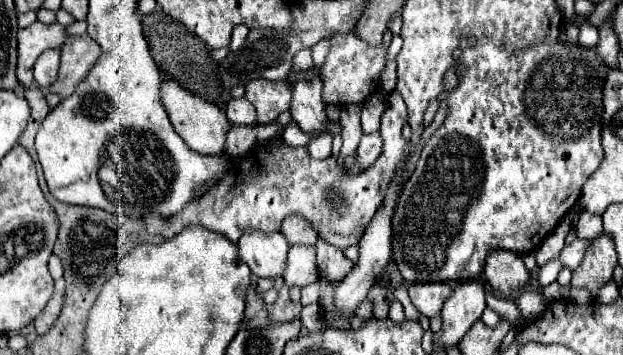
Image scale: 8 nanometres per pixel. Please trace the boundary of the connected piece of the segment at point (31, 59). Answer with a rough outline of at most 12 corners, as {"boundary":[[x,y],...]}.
{"boundary":[[33,22],[17,32],[17,80],[33,84],[33,64],[61,48],[65,28]]}

